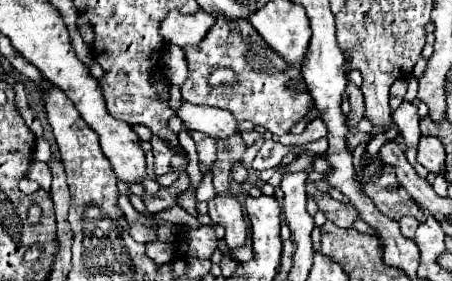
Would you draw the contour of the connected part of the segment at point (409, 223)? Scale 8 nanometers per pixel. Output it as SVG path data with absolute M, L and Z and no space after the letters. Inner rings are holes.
M401 217L397 223L399 223L399 227L401 227L401 233L403 233L405 237L413 239L415 229L417 229L417 225L419 225L419 221L417 221L415 217Z

